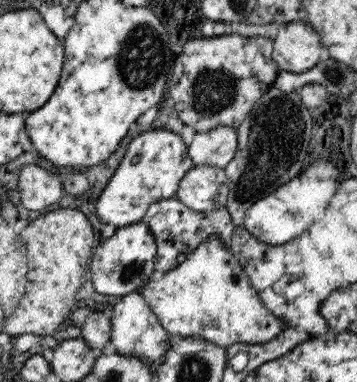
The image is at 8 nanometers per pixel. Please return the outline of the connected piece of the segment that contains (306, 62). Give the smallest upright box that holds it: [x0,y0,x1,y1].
[273,21,320,73]

